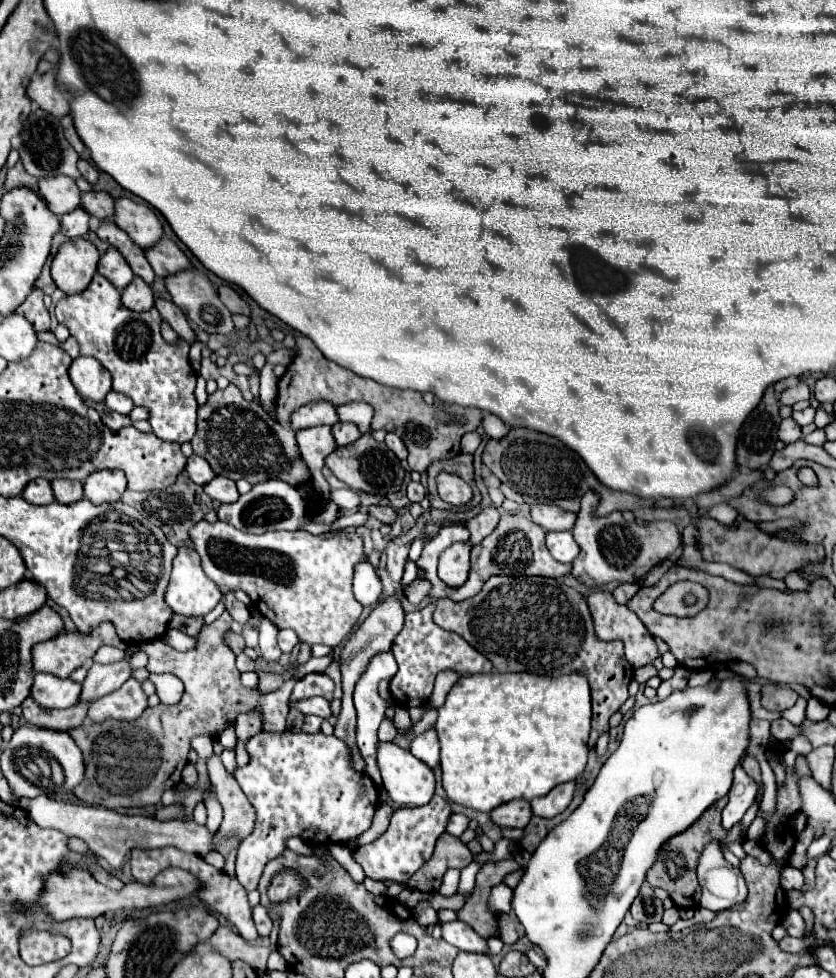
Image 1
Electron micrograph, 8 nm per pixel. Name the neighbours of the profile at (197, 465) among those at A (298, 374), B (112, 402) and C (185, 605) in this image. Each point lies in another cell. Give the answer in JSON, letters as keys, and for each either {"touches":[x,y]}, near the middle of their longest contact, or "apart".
{"A":"apart","B":"apart","C":"apart"}

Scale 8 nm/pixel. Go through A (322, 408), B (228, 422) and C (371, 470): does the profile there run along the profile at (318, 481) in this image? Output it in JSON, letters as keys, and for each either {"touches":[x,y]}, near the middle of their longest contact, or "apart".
{"A":{"touches":[313,427]},"B":{"touches":[302,458]},"C":{"touches":[328,454]}}

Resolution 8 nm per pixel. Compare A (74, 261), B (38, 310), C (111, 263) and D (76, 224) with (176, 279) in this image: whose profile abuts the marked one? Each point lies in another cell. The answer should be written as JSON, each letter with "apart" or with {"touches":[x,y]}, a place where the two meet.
{"A":"apart","B":"apart","C":"apart","D":"apart"}

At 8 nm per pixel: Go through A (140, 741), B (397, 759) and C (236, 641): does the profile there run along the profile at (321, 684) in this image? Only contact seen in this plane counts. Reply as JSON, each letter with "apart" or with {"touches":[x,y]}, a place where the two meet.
{"A":{"touches":[291,691]},"B":"apart","C":"apart"}

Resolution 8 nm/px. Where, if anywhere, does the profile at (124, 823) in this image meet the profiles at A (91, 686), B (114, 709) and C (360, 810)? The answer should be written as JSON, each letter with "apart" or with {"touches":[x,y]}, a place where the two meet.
{"A":"apart","B":"apart","C":{"touches":[236,858]}}

